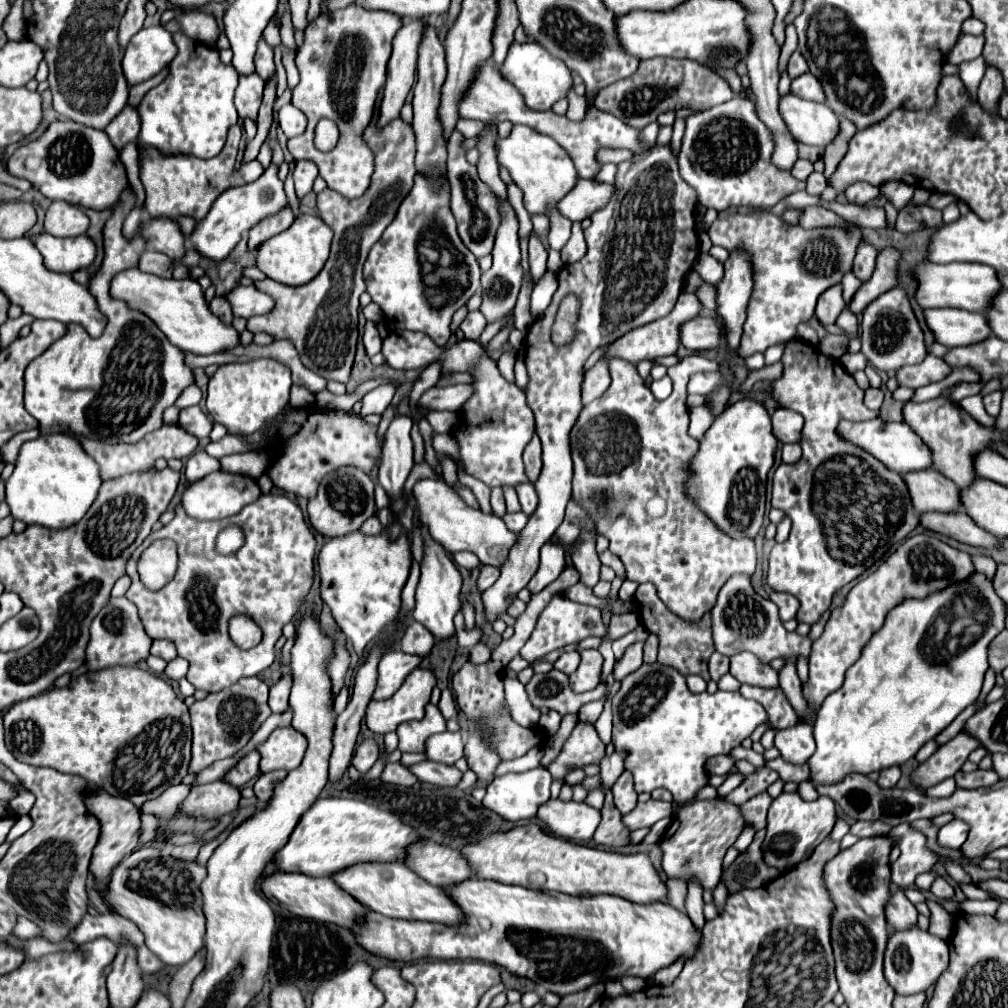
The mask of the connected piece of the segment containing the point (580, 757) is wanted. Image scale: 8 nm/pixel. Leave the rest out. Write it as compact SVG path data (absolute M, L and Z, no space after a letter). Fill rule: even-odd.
M578 722L572 730L570 738L566 740L560 756L550 764L550 774L558 780L564 778L570 766L584 766L584 764L598 764L604 756L604 742L600 740L594 724Z

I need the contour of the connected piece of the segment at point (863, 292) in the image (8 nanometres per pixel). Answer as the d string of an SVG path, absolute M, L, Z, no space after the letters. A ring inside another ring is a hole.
M884 248L878 252L876 268L872 272L872 278L862 282L862 286L856 290L854 298L848 302L848 310L852 314L860 314L868 302L876 300L880 294L892 290L898 284L898 266L902 260L902 252L898 248Z

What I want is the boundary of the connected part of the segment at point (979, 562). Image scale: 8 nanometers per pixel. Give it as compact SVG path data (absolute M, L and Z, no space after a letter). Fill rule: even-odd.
M972 556L972 562L977 571L984 573L990 580L993 580L995 575L997 564L988 556Z

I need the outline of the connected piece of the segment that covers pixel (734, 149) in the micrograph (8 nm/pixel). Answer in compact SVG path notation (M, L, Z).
M734 96L732 100L712 106L704 112L692 114L686 118L686 130L682 138L682 150L678 154L680 164L680 176L688 186L692 186L698 194L698 202L706 208L714 210L726 210L728 206L762 206L770 208L776 202L780 202L784 196L802 190L804 182L792 178L790 172L780 172L770 162L772 154L772 136L768 136L768 128L756 120L754 108L750 100L744 100L740 96Z

